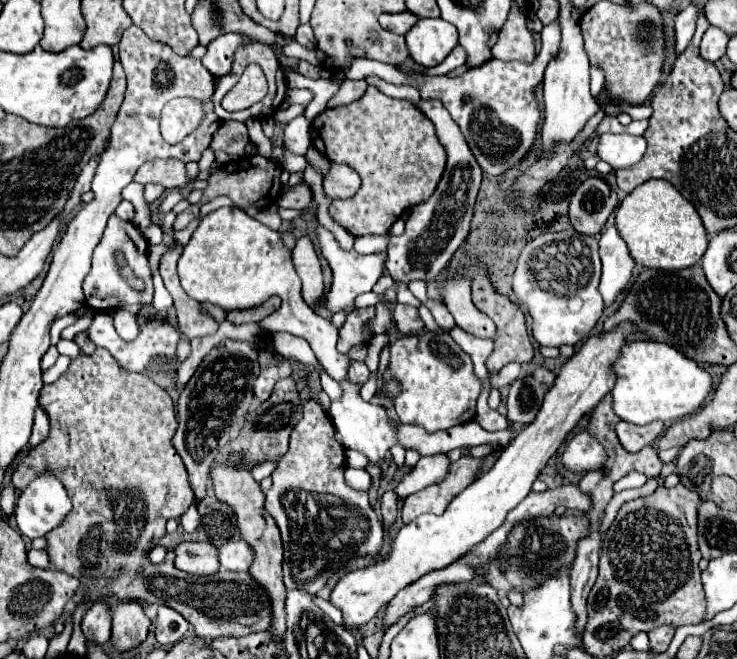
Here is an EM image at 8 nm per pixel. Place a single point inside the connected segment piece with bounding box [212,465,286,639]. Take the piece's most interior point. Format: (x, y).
(237, 489)

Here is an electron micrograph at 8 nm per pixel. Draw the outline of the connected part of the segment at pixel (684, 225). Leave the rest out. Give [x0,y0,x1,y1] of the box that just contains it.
[616,179,708,271]

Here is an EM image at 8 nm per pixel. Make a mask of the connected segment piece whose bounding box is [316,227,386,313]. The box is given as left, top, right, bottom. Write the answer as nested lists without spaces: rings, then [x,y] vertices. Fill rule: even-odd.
[[[318,227],[318,239],[320,239],[320,247],[322,247],[322,253],[324,257],[328,259],[330,267],[332,267],[332,289],[330,293],[324,295],[324,305],[330,307],[332,313],[340,311],[340,309],[346,309],[346,311],[352,311],[352,305],[354,305],[354,297],[360,295],[360,293],[366,293],[366,291],[372,291],[372,287],[376,285],[376,281],[380,279],[380,275],[384,273],[384,267],[386,267],[386,253],[374,253],[374,255],[360,255],[356,251],[342,251],[338,247],[338,243],[334,241],[332,233],[326,231],[324,227]]]

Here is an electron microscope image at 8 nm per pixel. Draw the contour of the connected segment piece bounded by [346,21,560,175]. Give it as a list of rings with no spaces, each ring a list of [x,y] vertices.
[[[552,21],[542,29],[542,51],[536,55],[534,63],[516,63],[516,61],[496,61],[490,59],[482,67],[468,69],[456,79],[448,77],[430,77],[422,73],[402,73],[398,67],[372,61],[358,59],[346,71],[346,79],[366,79],[376,75],[392,85],[410,85],[420,91],[420,97],[438,99],[450,111],[452,119],[460,125],[470,149],[474,151],[480,167],[488,175],[502,175],[508,167],[514,167],[532,147],[540,109],[534,99],[534,87],[542,81],[544,69],[550,59],[558,55],[560,49],[560,23]]]

